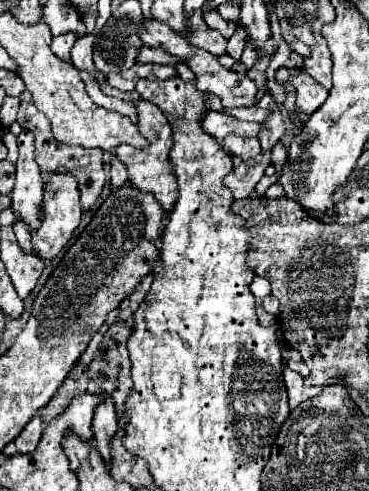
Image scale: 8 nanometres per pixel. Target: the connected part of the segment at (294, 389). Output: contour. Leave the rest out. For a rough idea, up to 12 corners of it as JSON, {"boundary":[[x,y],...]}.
{"boundary":[[288,365],[282,369],[288,405],[296,409],[302,401],[320,393],[302,383],[302,375]]}

